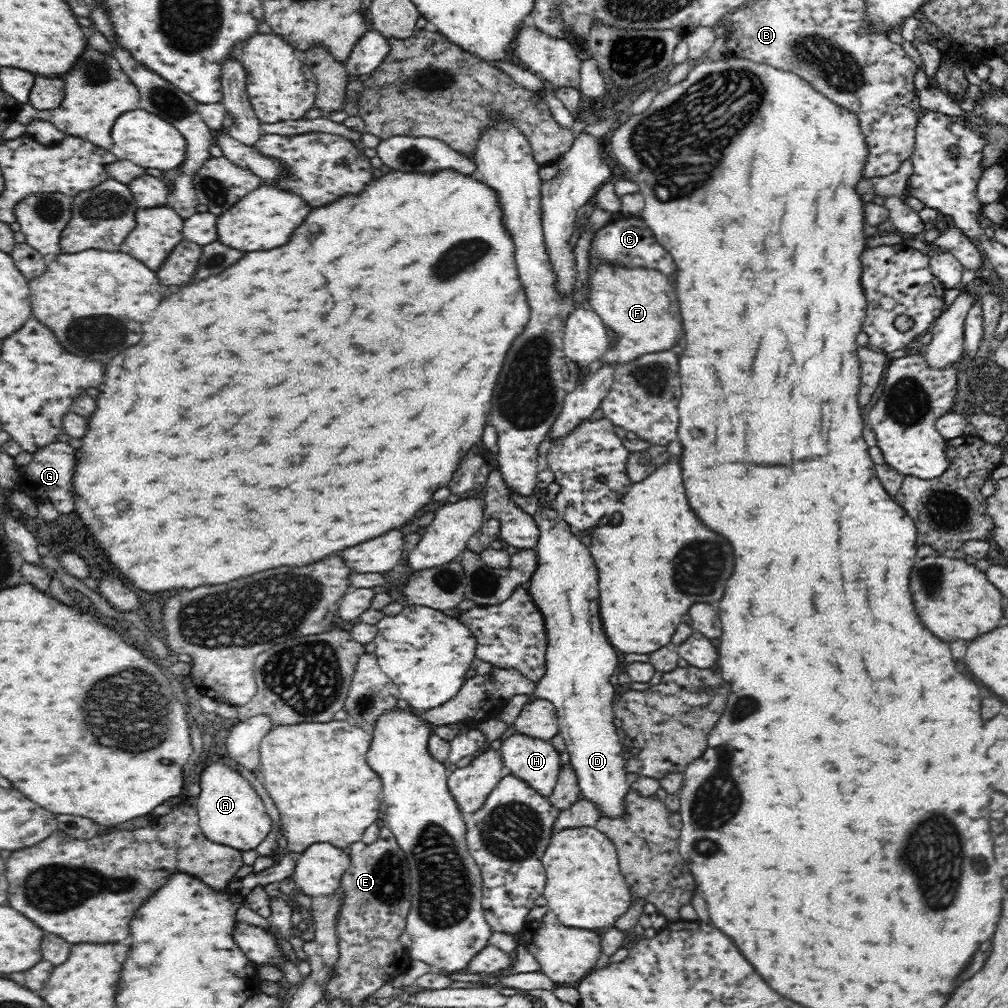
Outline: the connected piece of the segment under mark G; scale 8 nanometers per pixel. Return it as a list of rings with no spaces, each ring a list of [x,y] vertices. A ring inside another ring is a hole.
[[[50,442],[42,448],[38,448],[38,451],[32,454],[32,460],[28,465],[22,465],[18,467],[18,480],[14,484],[13,488],[6,488],[5,492],[12,494],[14,491],[20,491],[20,493],[26,493],[30,495],[30,498],[34,499],[37,504],[45,502],[46,500],[51,503],[52,507],[62,515],[72,513],[74,510],[74,498],[72,498],[72,474],[74,474],[74,450],[72,446],[64,442]]]

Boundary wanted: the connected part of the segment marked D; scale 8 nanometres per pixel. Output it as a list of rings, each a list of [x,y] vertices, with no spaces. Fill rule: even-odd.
[[[540,508],[540,510],[533,515],[533,518],[536,520],[536,523],[541,530],[540,540],[535,547],[535,551],[538,555],[538,568],[536,568],[532,580],[530,580],[525,587],[529,590],[536,606],[540,609],[540,612],[544,615],[546,636],[548,639],[548,646],[545,653],[547,664],[545,675],[537,684],[535,693],[538,698],[549,700],[557,710],[559,733],[562,735],[562,738],[564,738],[566,750],[570,759],[569,766],[574,769],[580,793],[582,793],[584,798],[588,799],[588,801],[594,803],[594,807],[598,809],[598,815],[600,815],[600,817],[619,819],[625,813],[625,796],[631,789],[631,785],[628,785],[628,782],[626,781],[627,772],[625,769],[625,755],[629,746],[620,741],[620,738],[616,733],[616,727],[614,727],[615,714],[613,713],[614,707],[612,706],[612,702],[614,702],[614,685],[610,683],[610,676],[616,672],[616,668],[618,668],[620,664],[618,663],[618,654],[609,644],[608,637],[604,635],[604,629],[602,629],[602,622],[600,622],[600,612],[598,612],[598,602],[600,602],[600,600],[598,600],[598,574],[596,574],[598,570],[596,570],[596,565],[594,564],[594,559],[590,554],[588,546],[584,546],[584,544],[580,542],[579,536],[574,536],[574,534],[572,534],[570,531],[571,526],[564,522],[562,516],[556,513],[554,509]]]

